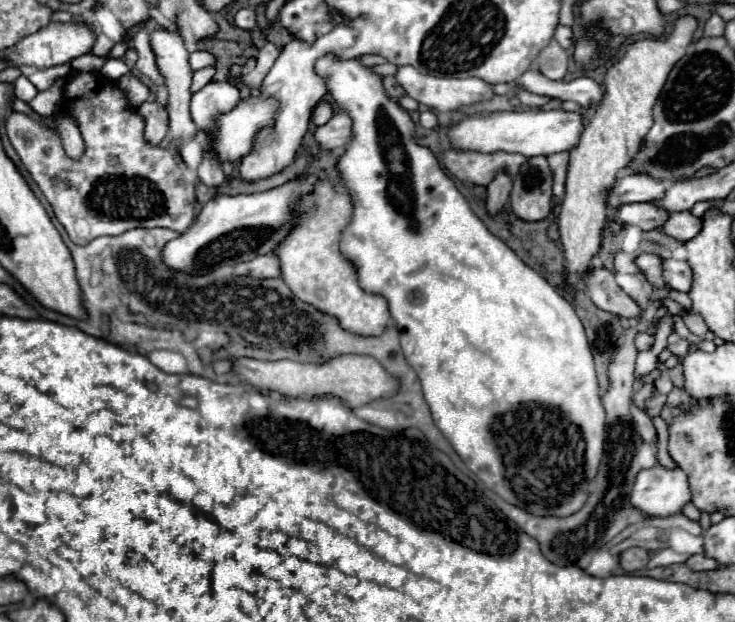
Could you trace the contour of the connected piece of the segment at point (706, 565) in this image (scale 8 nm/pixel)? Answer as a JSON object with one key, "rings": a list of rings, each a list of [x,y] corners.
{"rings":[[[694,554],[694,556],[690,556],[690,558],[686,560],[686,566],[688,566],[690,570],[716,570],[716,568],[718,568],[718,564],[714,564],[714,560],[706,558],[704,554]]]}

